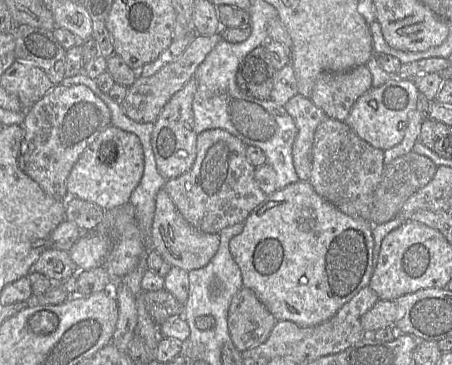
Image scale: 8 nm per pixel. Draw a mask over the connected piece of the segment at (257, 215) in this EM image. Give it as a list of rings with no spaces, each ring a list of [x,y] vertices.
[[[299,181],[283,189],[276,190],[247,217],[244,230],[230,242],[231,254],[241,269],[243,287],[251,289],[274,315],[277,321],[292,321],[300,326],[310,327],[323,323],[334,316],[337,311],[351,300],[362,288],[369,285],[374,271],[374,236],[370,221],[353,218],[337,209],[334,205],[316,193],[308,181]]]

